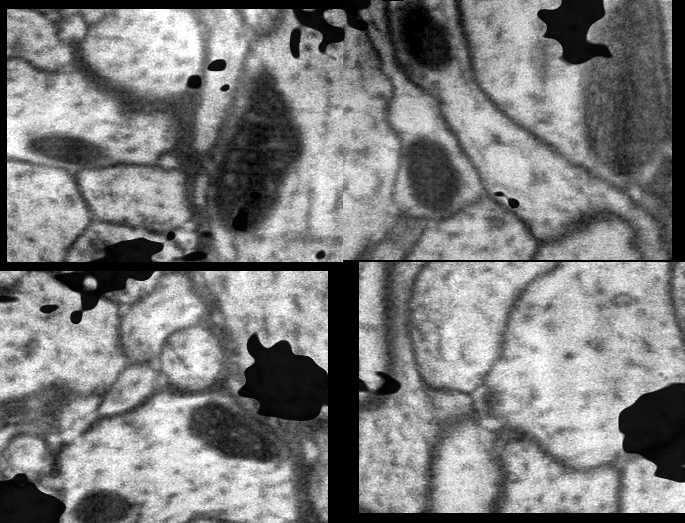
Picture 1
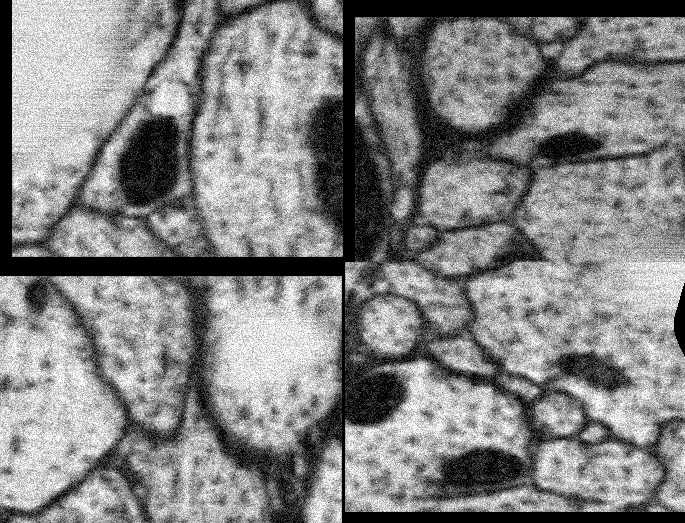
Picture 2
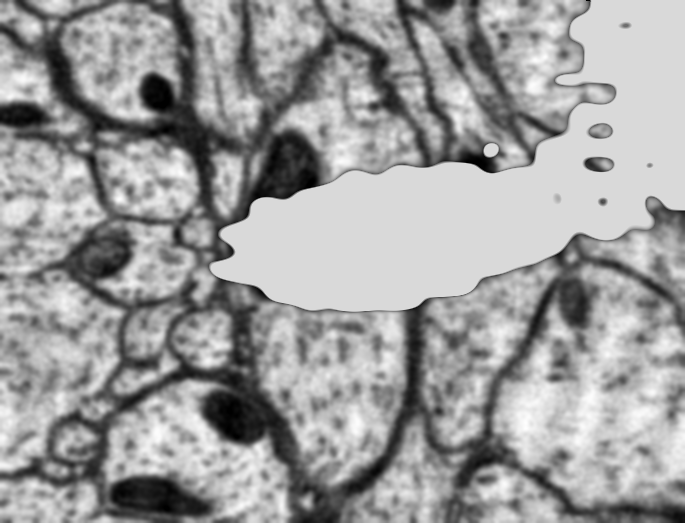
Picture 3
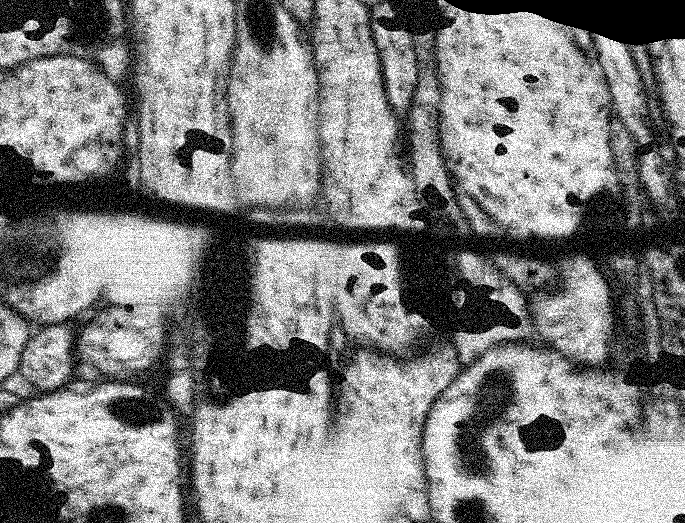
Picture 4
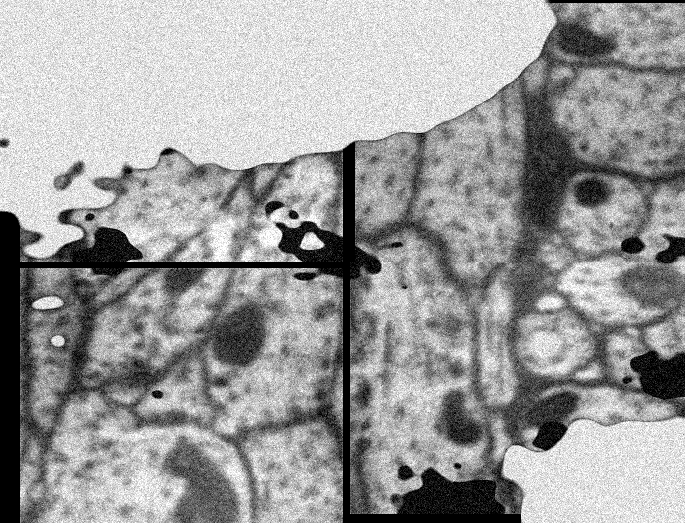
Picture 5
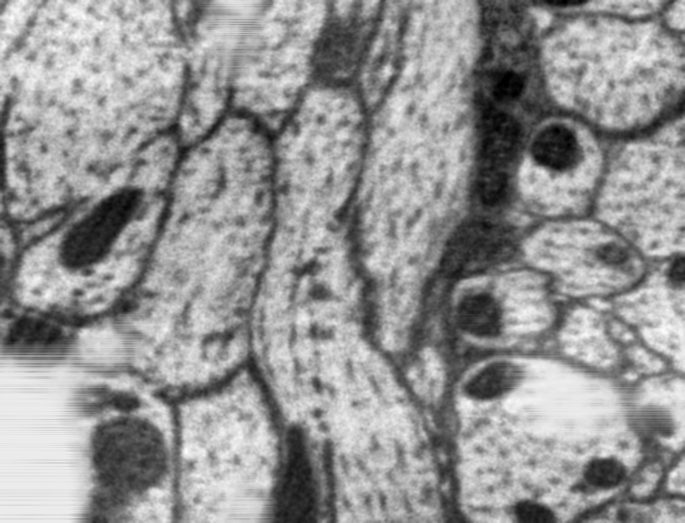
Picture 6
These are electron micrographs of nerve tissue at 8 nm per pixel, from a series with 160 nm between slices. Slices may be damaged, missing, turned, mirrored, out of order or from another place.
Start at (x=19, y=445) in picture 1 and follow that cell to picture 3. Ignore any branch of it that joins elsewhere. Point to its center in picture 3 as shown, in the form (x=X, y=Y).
(x=79, y=441)

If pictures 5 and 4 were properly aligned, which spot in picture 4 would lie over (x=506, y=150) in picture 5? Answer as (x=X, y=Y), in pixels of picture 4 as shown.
(x=151, y=172)

